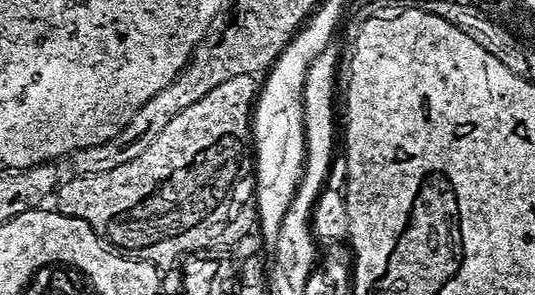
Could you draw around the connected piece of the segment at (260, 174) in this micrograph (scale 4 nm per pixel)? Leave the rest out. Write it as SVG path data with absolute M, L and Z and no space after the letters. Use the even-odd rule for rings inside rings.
M293 36L297 43L289 42L281 51L280 57L270 67L266 81L262 82L254 109L251 130L254 136L255 160L254 187L257 204L257 227L263 236L265 246L273 251L276 247L281 223L292 199L297 195L301 176L304 172L304 91L306 73L311 61L318 56L313 43ZM289 59L289 63L285 63Z

